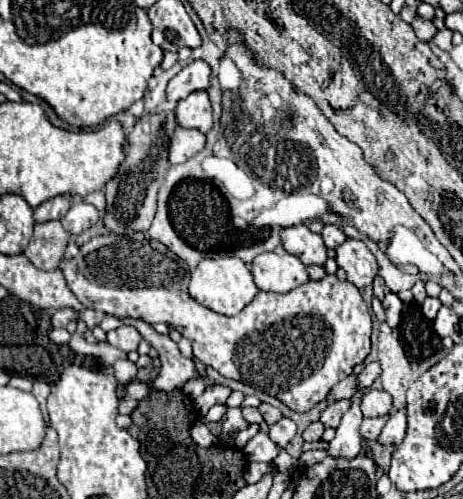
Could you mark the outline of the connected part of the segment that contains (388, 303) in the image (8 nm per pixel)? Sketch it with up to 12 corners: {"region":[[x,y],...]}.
{"region":[[387,293],[383,307],[389,327],[401,321],[403,301],[395,293]]}

